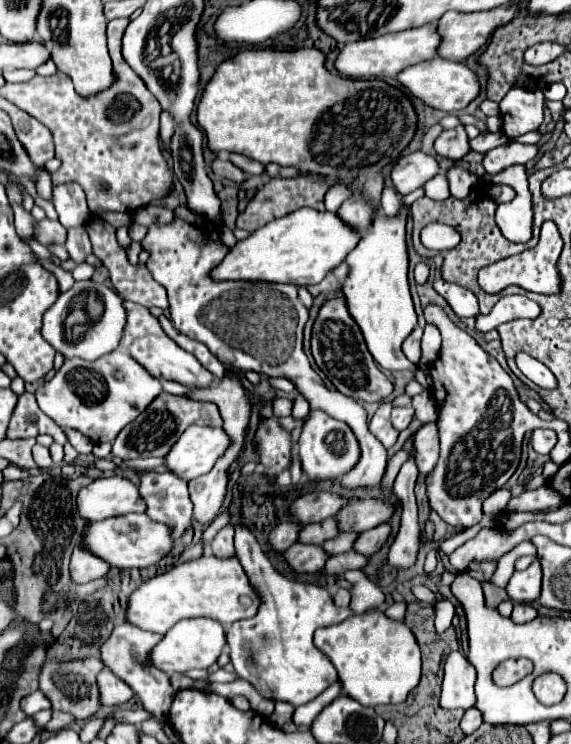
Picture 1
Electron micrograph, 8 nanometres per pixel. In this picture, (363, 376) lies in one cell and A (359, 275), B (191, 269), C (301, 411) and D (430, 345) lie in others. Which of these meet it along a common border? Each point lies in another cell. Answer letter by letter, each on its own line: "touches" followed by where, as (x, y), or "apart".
A: touches (362, 333)
B: touches (348, 395)
C: apart
D: apart

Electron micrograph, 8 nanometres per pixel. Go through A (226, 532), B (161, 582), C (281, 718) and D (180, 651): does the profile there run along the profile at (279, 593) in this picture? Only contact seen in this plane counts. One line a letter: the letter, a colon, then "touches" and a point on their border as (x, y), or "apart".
A: touches (233, 541)
B: touches (253, 586)
C: touches (284, 701)
D: touches (226, 639)

